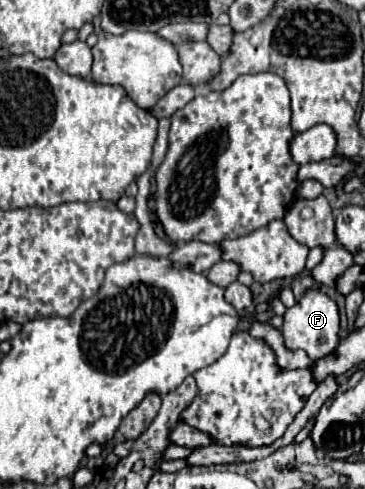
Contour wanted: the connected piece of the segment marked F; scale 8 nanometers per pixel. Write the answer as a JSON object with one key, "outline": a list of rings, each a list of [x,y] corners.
{"outline":[[[309,290],[293,308],[289,308],[283,316],[283,338],[287,350],[305,350],[309,358],[323,358],[335,350],[339,340],[339,310],[337,304],[319,290]]]}

